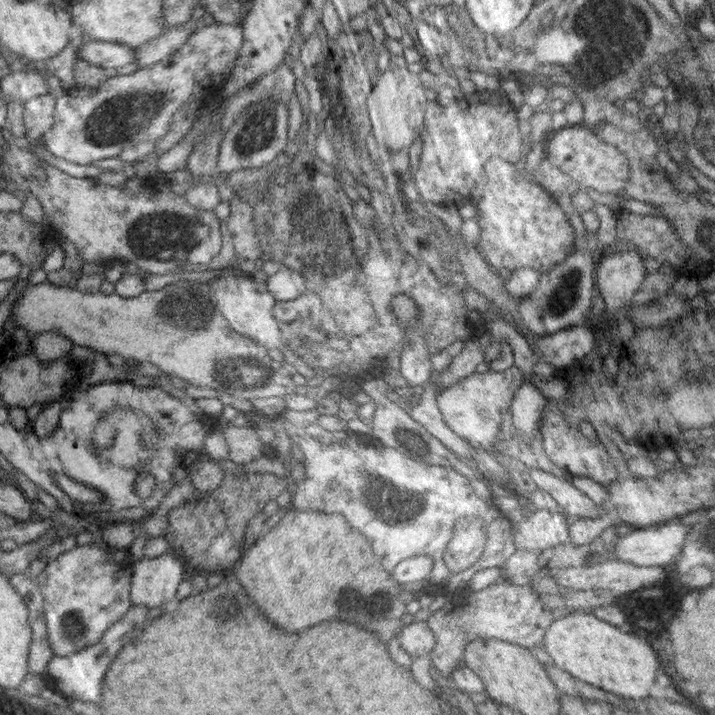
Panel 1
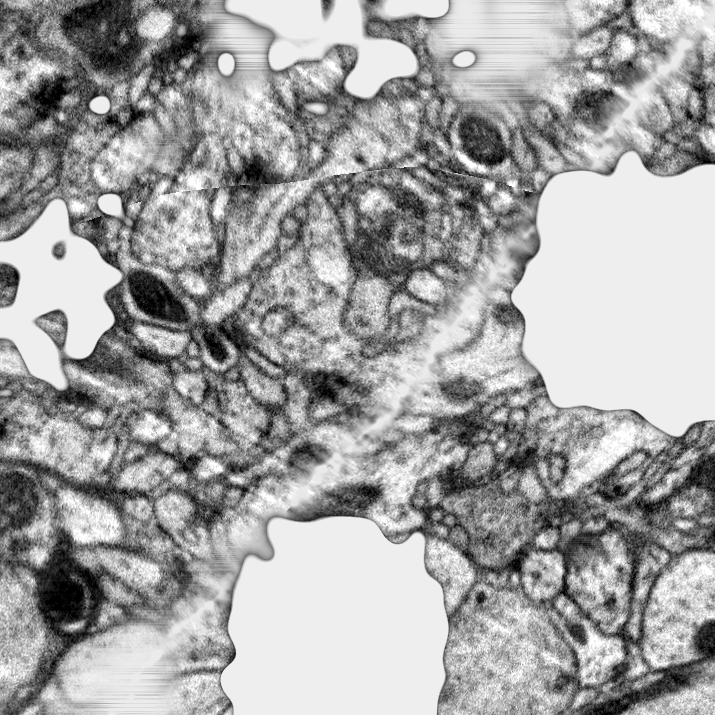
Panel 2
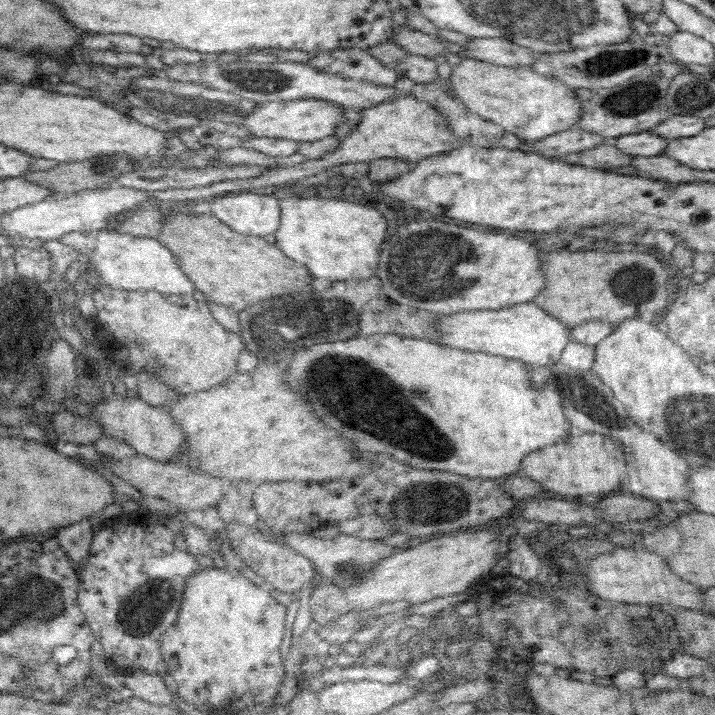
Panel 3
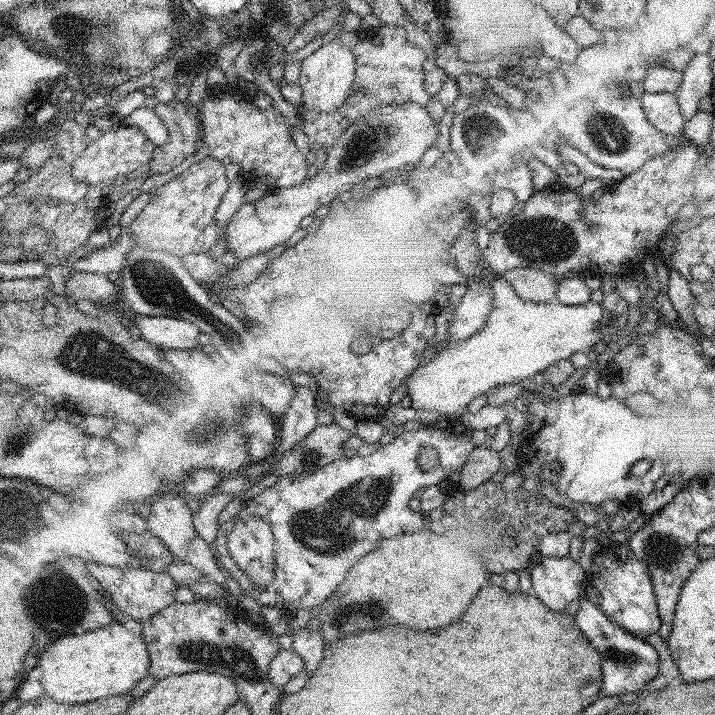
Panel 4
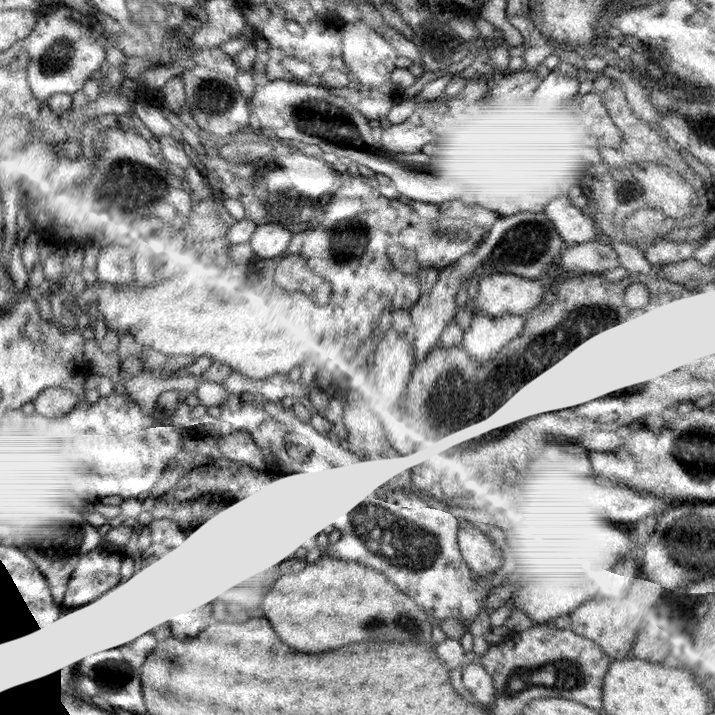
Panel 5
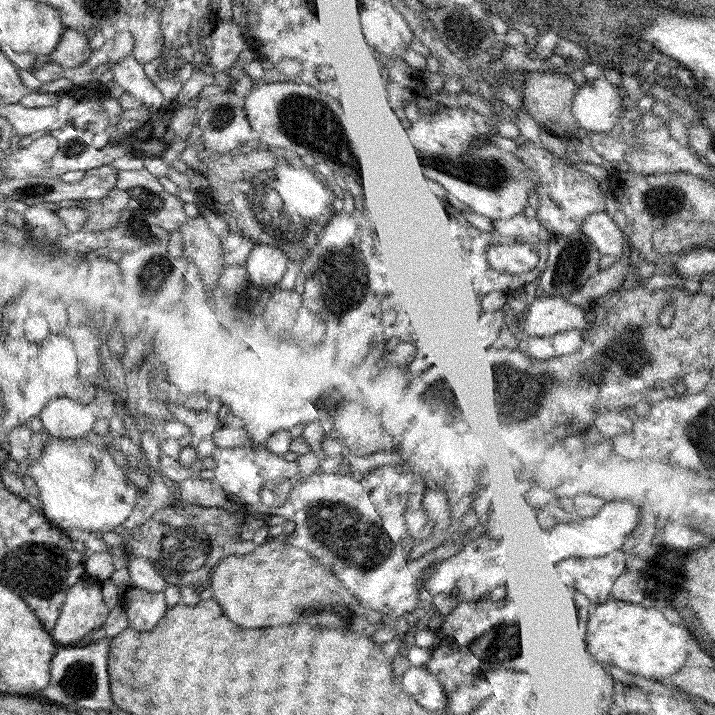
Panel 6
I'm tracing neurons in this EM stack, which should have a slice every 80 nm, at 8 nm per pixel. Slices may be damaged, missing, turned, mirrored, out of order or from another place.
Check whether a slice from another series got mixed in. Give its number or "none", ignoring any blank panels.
3

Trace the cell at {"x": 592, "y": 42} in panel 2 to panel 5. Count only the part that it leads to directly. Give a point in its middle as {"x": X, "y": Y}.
{"x": 112, "y": 3}

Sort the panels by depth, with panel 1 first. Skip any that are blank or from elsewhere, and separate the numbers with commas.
1, 2, 4, 5, 6

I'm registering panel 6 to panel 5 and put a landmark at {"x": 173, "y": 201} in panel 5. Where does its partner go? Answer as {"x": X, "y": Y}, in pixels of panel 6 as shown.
{"x": 172, "y": 216}

